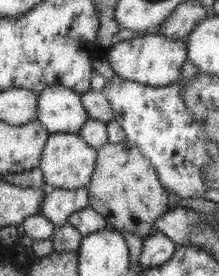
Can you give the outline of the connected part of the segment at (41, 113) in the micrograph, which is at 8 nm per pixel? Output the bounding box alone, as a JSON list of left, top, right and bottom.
[36,85,90,134]

